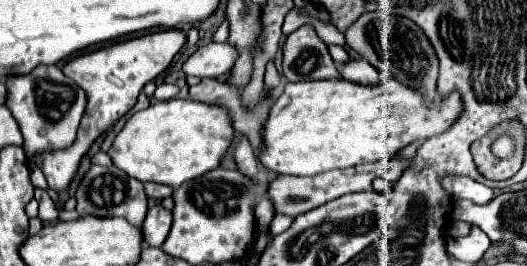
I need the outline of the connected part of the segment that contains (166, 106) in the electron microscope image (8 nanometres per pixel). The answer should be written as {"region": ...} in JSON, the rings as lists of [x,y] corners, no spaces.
{"region":[[[195,100],[153,102],[149,108],[135,112],[115,136],[107,154],[113,164],[139,182],[181,186],[219,166],[221,156],[231,146],[233,128],[227,110],[221,106],[205,106]]]}

